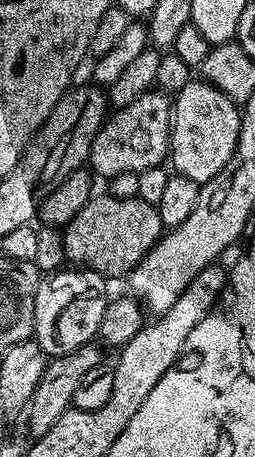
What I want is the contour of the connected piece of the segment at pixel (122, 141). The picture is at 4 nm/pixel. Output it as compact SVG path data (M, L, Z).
M160 91L144 93L135 99L135 103L127 103L127 107L122 109L113 109L91 143L88 164L92 172L98 178L108 179L120 173L142 173L144 169L158 168L169 156L172 122L170 98Z

